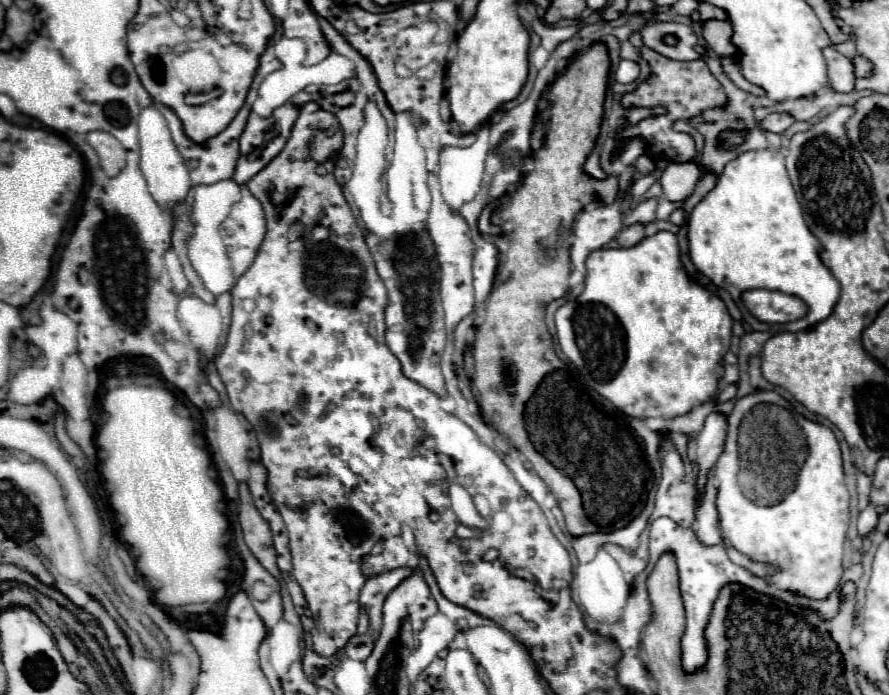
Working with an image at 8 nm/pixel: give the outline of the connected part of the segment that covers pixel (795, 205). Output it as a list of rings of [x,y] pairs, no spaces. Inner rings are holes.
[[[753,150],[753,152],[743,152],[735,160],[727,162],[723,174],[719,176],[715,188],[693,208],[689,214],[689,256],[695,268],[705,274],[715,286],[727,290],[739,310],[743,312],[747,324],[751,324],[753,330],[775,330],[777,326],[759,322],[757,318],[749,318],[747,308],[741,302],[741,294],[747,290],[755,288],[765,288],[765,290],[777,290],[783,294],[793,294],[801,298],[807,306],[809,312],[803,320],[791,322],[793,330],[807,330],[821,320],[825,320],[831,314],[831,308],[839,300],[841,286],[837,278],[831,274],[831,270],[823,264],[821,260],[821,244],[817,236],[809,230],[805,224],[797,194],[791,186],[791,180],[785,170],[785,158],[779,150]]]

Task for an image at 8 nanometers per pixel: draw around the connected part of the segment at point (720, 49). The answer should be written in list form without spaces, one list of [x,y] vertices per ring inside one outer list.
[[[707,20],[703,22],[703,30],[701,30],[707,46],[717,54],[717,56],[733,56],[737,54],[737,46],[731,42],[733,30],[729,22],[721,22],[721,20]]]

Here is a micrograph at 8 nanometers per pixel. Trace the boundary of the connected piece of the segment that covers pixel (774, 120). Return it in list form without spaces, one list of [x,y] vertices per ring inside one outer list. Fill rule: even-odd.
[[[769,114],[769,116],[763,120],[763,128],[781,134],[781,132],[787,130],[787,116],[791,116],[791,114]]]

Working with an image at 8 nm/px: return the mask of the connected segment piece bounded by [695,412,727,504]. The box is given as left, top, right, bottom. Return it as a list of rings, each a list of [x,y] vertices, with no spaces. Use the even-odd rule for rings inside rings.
[[[713,412],[705,428],[699,432],[697,438],[697,480],[695,480],[695,502],[699,504],[705,494],[705,484],[707,484],[707,474],[715,466],[721,450],[723,450],[723,440],[725,440],[725,430],[727,430],[727,420],[723,414]]]

